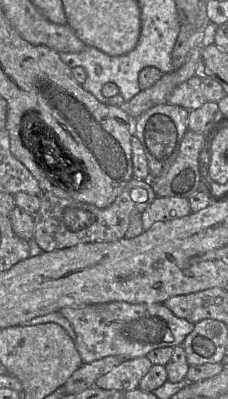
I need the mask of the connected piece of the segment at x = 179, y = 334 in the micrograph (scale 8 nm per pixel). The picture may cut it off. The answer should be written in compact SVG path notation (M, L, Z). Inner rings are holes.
M114 301L83 307L63 307L59 312L75 331L76 348L84 364L106 356L120 356L129 360L147 356L157 348L182 346L186 336L194 329L193 323L177 317L163 303Z

